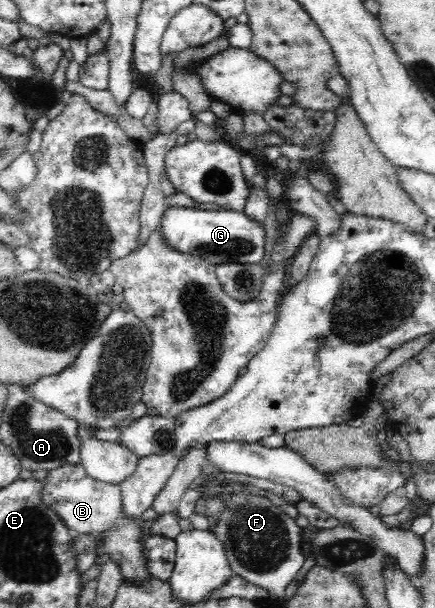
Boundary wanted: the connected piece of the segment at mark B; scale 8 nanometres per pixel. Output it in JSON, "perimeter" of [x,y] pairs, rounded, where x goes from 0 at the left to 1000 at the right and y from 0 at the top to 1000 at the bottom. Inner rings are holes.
{"perimeter":[[[182,760],[108,775],[94,791],[90,816],[97,827],[122,837],[140,859],[152,863],[161,882],[221,880],[221,887],[237,891],[237,910],[251,913],[248,921],[278,929],[283,952],[315,961],[349,954],[336,939],[333,918],[326,916],[326,901],[338,880],[326,878],[310,857],[299,857],[283,849],[274,798],[214,788]]]}

